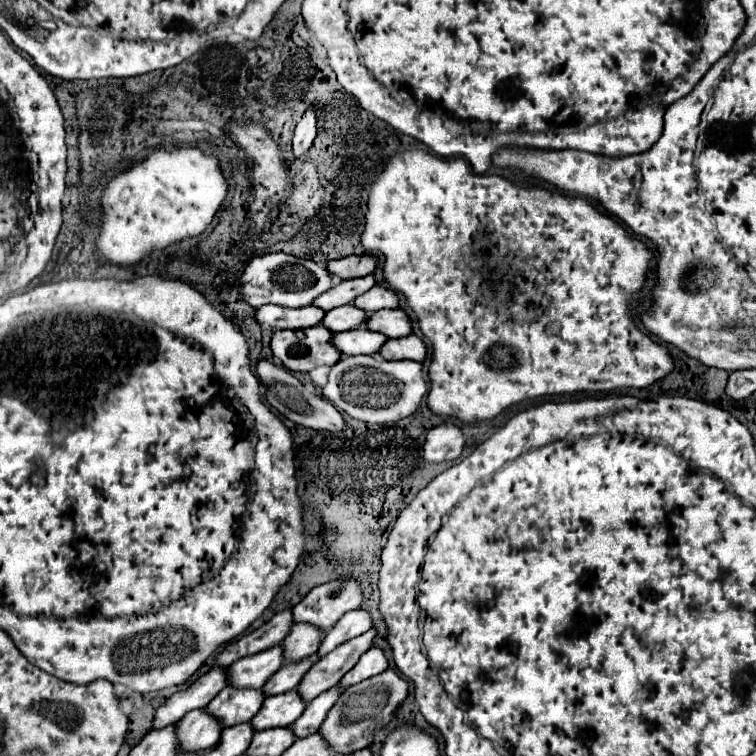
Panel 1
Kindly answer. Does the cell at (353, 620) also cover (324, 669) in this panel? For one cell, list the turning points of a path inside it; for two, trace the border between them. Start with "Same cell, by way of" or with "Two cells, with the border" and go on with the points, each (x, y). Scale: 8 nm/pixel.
Two cells, with the border (320, 657), (325, 657), (328, 653), (334, 651), (336, 647), (373, 629)

